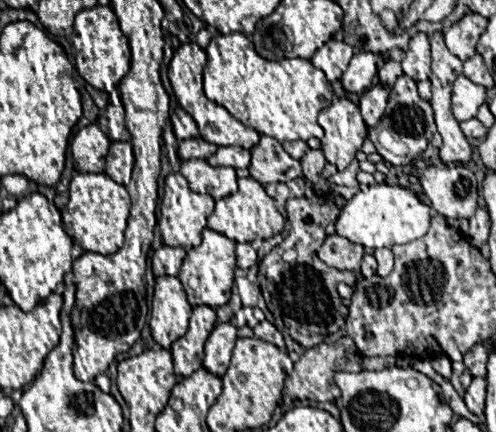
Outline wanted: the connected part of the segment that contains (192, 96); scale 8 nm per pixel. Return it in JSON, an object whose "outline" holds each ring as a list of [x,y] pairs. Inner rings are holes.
{"outline":[[[185,43],[175,51],[175,55],[169,63],[169,81],[171,81],[171,87],[175,91],[177,101],[197,121],[199,135],[203,139],[207,139],[209,143],[215,143],[219,147],[221,145],[239,145],[243,149],[255,147],[259,143],[261,135],[255,129],[239,123],[225,107],[219,107],[205,97],[205,93],[203,93],[203,69],[205,69],[205,65],[207,65],[207,55],[197,43]]]}

